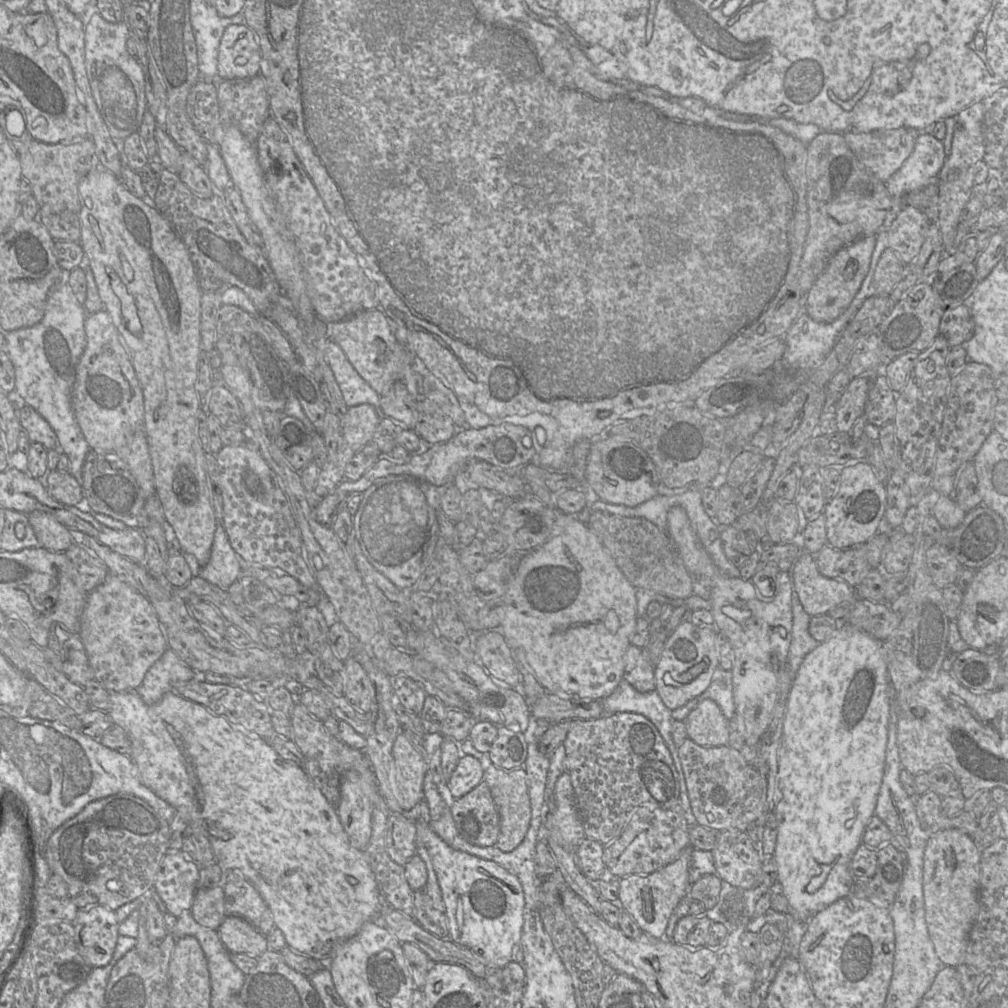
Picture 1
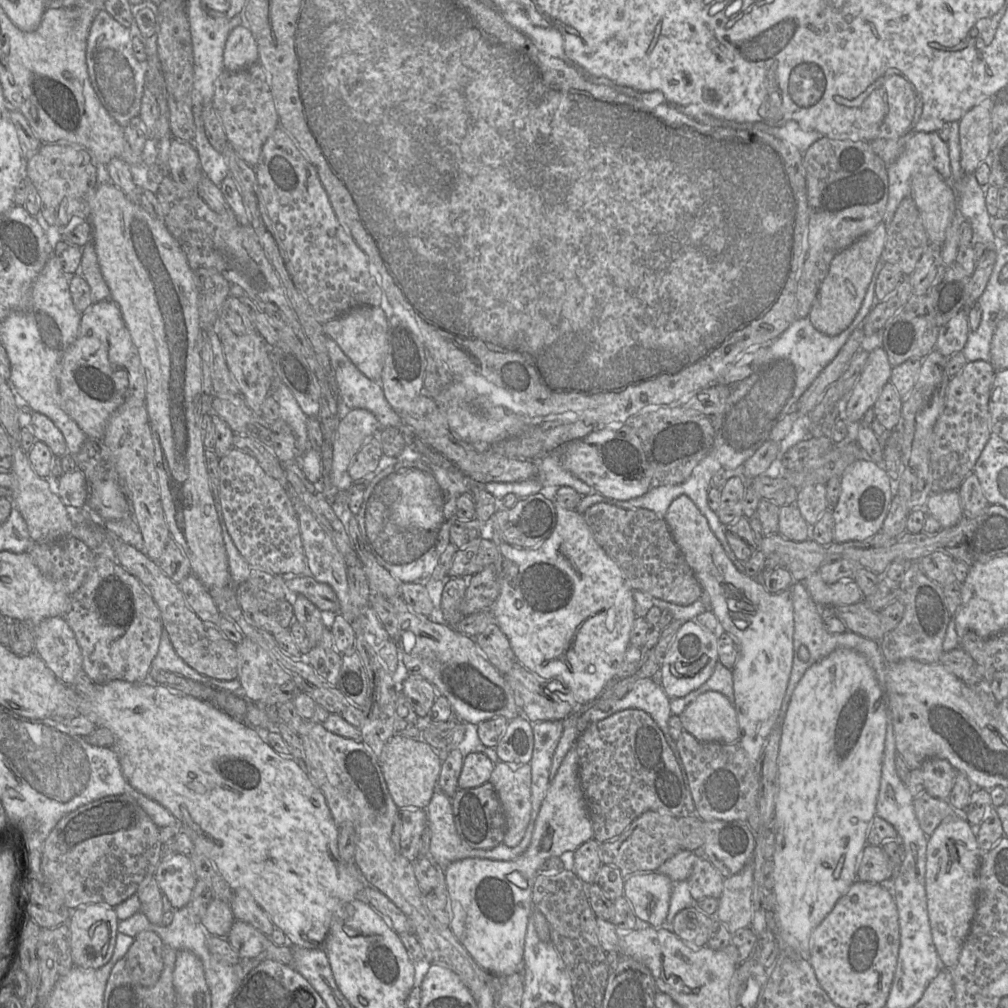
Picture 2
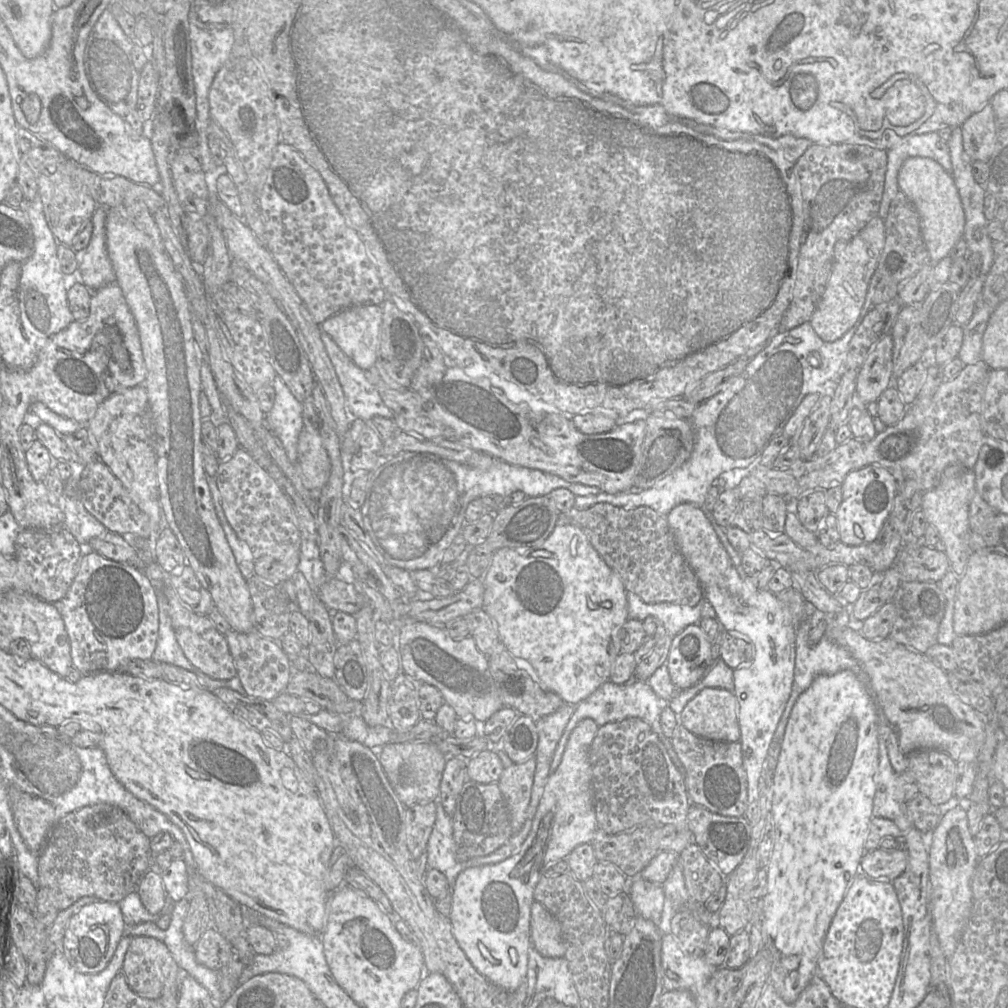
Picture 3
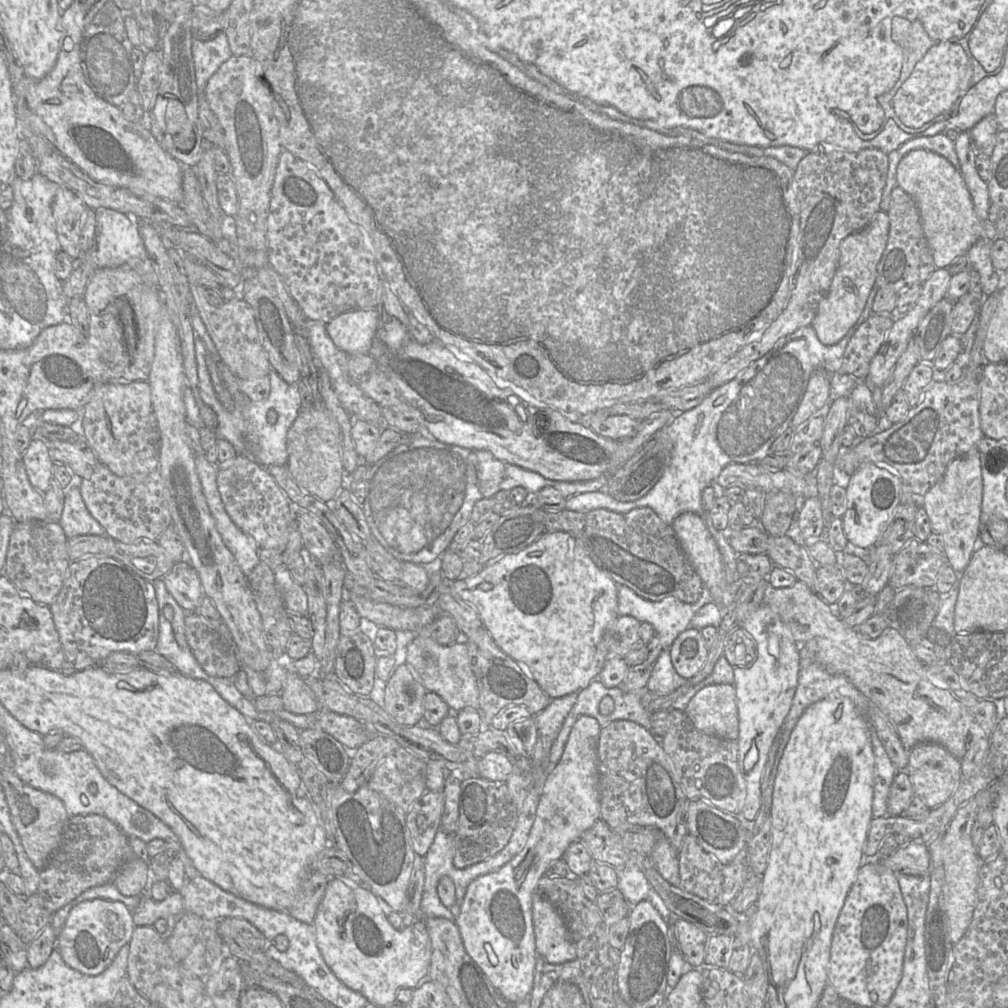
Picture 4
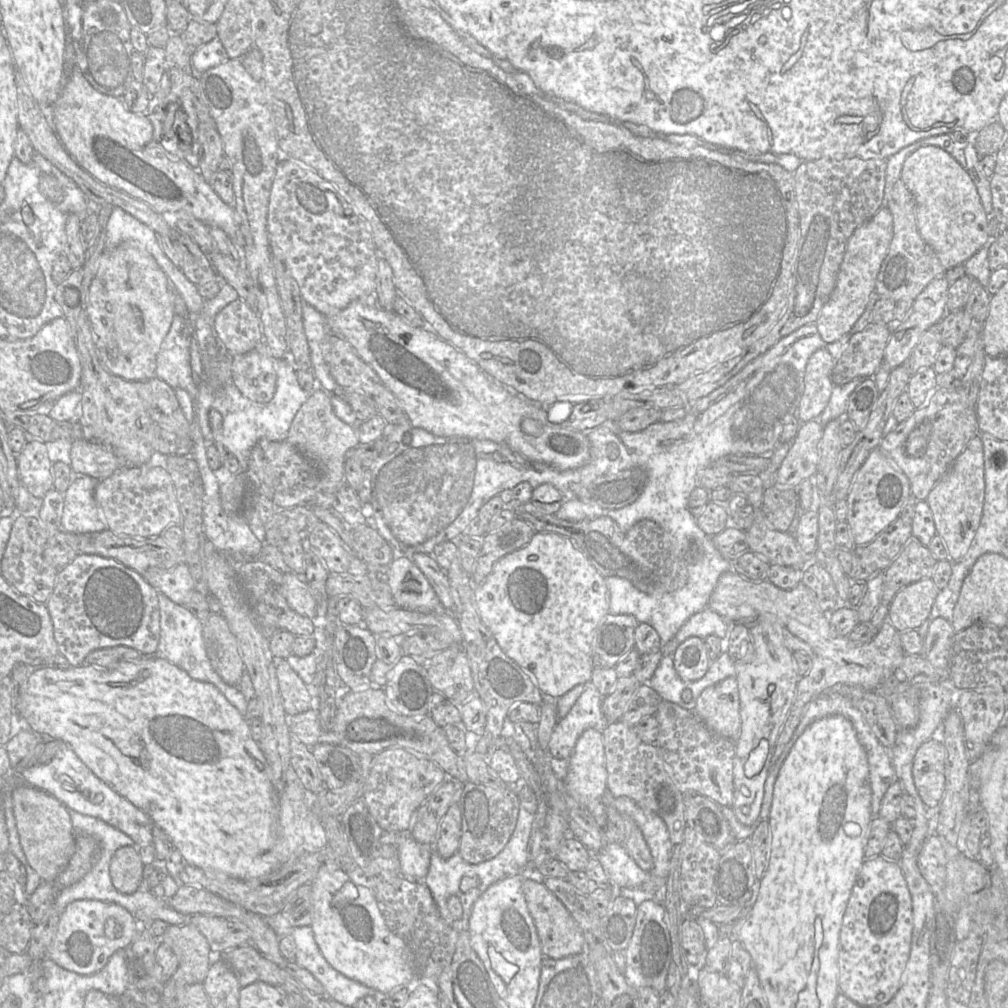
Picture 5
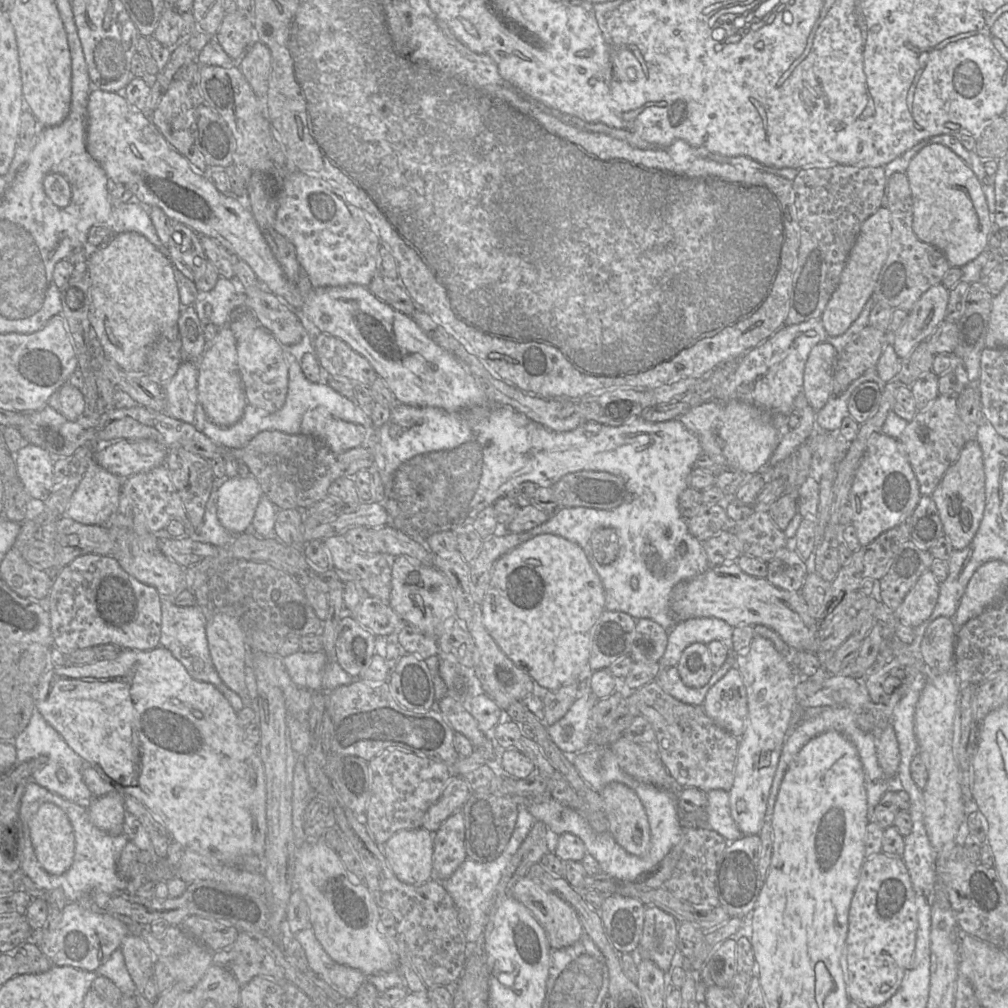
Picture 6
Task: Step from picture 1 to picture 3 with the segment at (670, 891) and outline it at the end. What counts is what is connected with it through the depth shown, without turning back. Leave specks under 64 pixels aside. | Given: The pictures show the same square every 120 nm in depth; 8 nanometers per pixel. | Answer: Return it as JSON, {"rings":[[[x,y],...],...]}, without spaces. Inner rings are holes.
{"rings":[[[642,877],[628,879],[628,895],[637,914],[658,926],[665,900],[663,887]]]}

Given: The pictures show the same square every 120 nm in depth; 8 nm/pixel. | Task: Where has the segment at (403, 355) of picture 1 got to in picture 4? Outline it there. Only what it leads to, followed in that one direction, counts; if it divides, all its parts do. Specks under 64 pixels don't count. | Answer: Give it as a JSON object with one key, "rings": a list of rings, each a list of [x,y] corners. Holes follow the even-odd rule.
{"rings":[[[376,308],[343,312],[326,324],[326,331],[340,350],[348,354],[368,354],[377,336]]]}

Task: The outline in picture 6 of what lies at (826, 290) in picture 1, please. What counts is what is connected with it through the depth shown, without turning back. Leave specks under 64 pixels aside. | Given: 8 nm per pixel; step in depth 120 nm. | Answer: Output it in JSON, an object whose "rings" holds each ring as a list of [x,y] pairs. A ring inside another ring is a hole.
{"rings":[[[879,207],[861,225],[850,250],[839,283],[832,293],[820,319],[826,333],[837,337],[845,333],[861,313],[865,303],[874,292],[880,270],[888,256],[890,244],[890,212]]]}

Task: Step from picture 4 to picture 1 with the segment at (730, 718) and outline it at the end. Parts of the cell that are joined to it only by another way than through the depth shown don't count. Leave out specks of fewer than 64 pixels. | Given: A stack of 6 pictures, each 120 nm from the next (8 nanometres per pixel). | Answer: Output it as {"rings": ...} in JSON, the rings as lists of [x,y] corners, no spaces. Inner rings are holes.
{"rings":[[[713,700],[700,702],[685,719],[685,725],[688,738],[700,746],[728,745],[729,720]]]}

